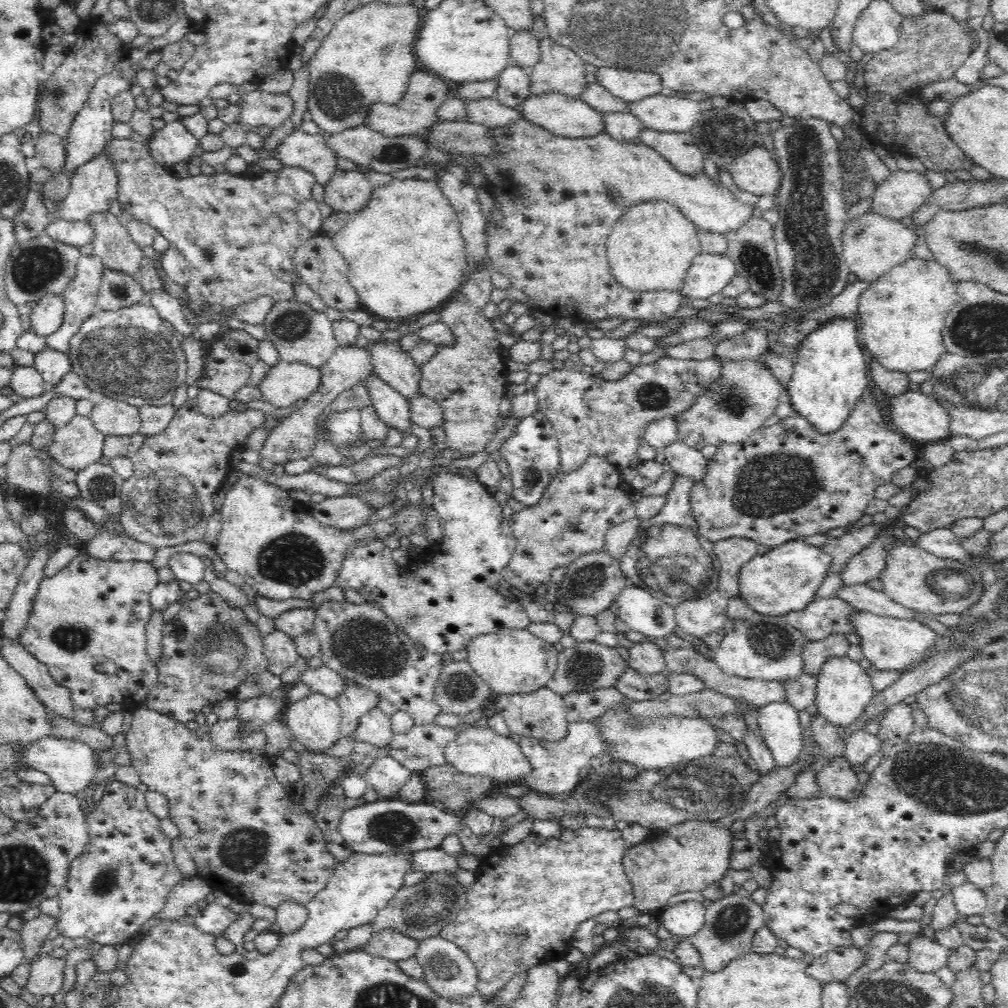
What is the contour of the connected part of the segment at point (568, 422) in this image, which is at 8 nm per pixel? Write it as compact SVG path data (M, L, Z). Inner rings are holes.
M714 356L708 360L676 360L670 357L660 358L652 364L634 366L632 372L620 380L608 382L595 375L584 372L574 372L571 369L553 369L548 374L542 374L541 380L535 386L539 409L552 421L555 437L559 442L560 470L559 472L576 471L584 465L590 455L598 455L618 468L630 468L630 464L639 458L638 450L642 440L645 440L646 426L658 419L674 417L688 410L696 400L703 396L709 387L721 376L721 362Z

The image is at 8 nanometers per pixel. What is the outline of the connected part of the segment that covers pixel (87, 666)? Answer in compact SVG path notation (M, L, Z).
M83 550L80 551L78 556L64 568L60 570L58 574L54 574L50 578L44 577L44 580L40 582L39 590L36 599L33 601L32 612L28 616L28 622L24 626L24 630L19 636L19 641L22 646L34 655L42 664L48 667L48 671L52 675L52 678L56 680L56 683L68 688L70 691L70 697L72 697L72 703L76 709L90 709L96 708L96 706L104 706L111 702L116 702L124 708L130 708L134 706L136 702L146 701L147 694L152 690L154 684L156 684L159 670L157 666L150 661L150 655L148 655L146 629L148 621L151 617L152 607L150 606L150 594L153 588L159 583L157 568L152 563L138 560L118 561L114 558L100 559L94 556L90 556Z

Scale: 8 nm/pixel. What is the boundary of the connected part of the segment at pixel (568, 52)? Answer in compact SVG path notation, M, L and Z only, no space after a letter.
M550 37L540 42L540 60L530 71L530 90L534 96L559 92L578 98L588 86L586 63L567 46L554 42Z

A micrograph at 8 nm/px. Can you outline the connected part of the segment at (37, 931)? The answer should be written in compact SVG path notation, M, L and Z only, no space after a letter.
M41 913L41 915L39 915L38 917L34 917L30 920L18 919L13 924L13 926L16 926L16 928L21 932L21 938L23 941L22 945L24 949L24 960L34 958L32 961L34 962L34 960L36 960L36 958L40 956L38 952L40 952L40 949L42 949L42 944L47 941L48 934L50 934L52 930L56 930L57 921L56 917Z

